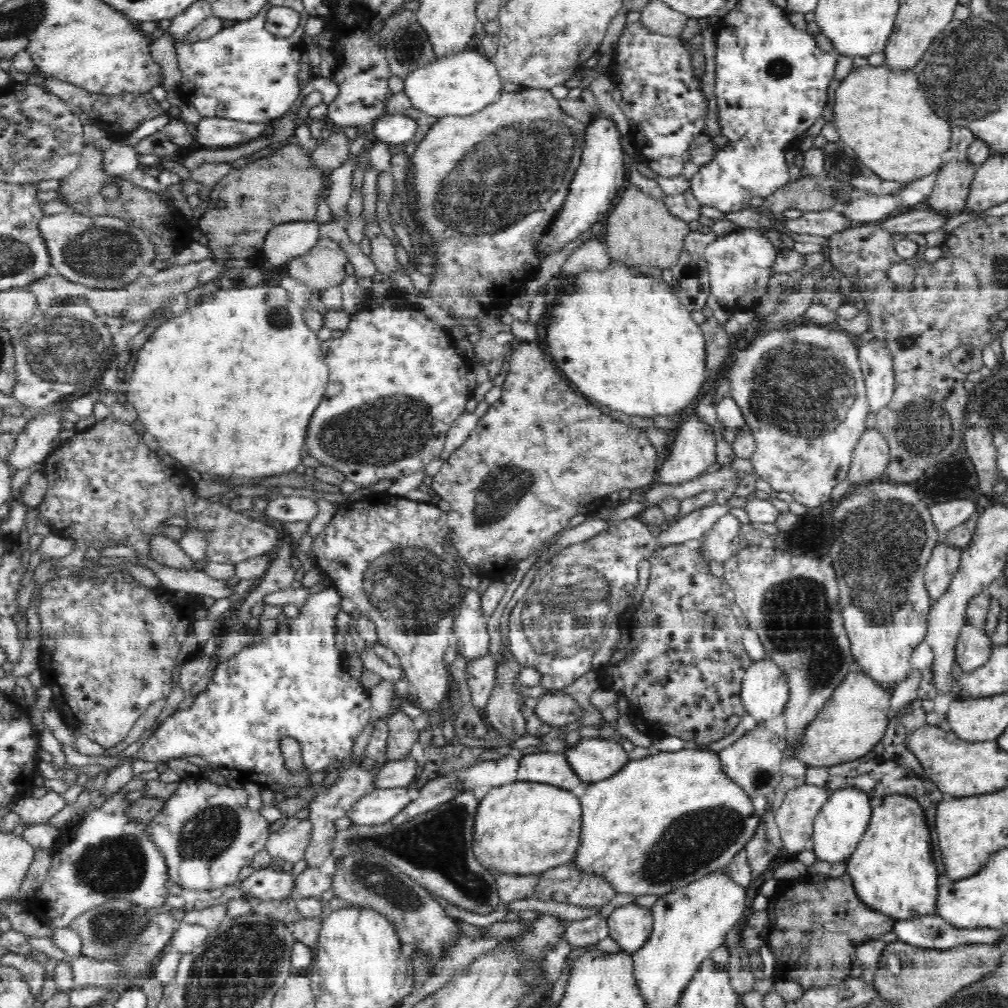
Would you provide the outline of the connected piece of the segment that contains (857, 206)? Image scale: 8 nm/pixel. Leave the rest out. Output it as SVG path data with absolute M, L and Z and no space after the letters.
M863 194L847 205L843 215L857 225L877 223L888 219L900 207L902 204L898 202L898 196Z

